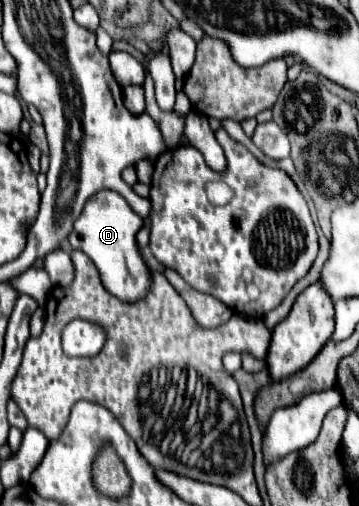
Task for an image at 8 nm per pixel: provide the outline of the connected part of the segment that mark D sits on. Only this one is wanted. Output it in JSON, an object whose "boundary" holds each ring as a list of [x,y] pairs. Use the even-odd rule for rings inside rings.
{"boundary":[[[100,190],[88,200],[84,212],[74,224],[72,236],[68,236],[70,246],[82,250],[94,262],[106,290],[128,304],[142,300],[142,296],[148,294],[152,282],[152,272],[146,266],[142,252],[136,244],[136,234],[142,226],[144,220],[128,206],[128,202],[120,194],[112,190]]]}

